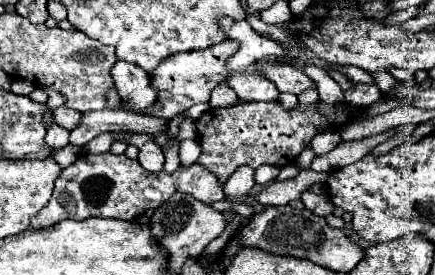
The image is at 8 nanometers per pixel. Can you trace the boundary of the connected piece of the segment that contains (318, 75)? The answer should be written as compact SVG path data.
M298 67L298 69L304 69L304 73L316 83L320 101L330 103L330 105L334 105L334 103L344 103L344 93L342 93L342 89L338 87L338 83L336 83L326 71L320 71L318 67Z

